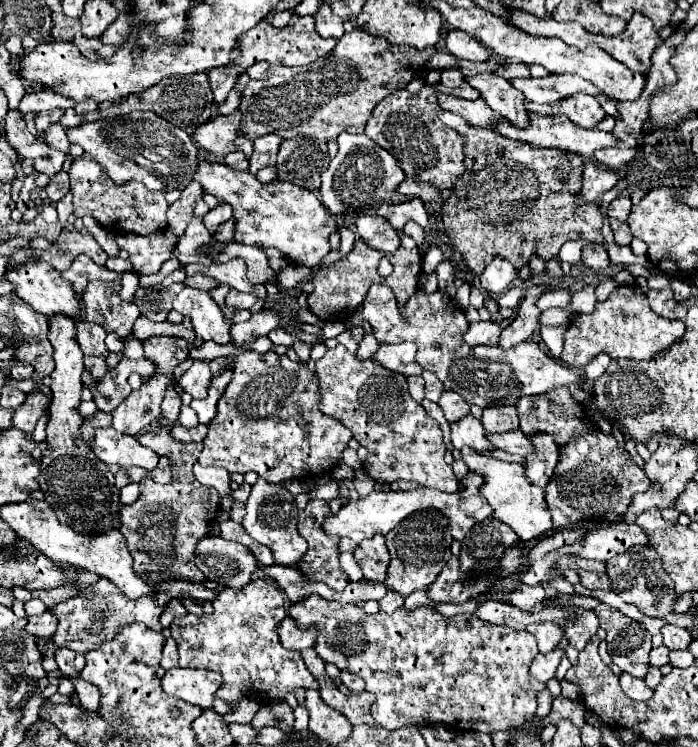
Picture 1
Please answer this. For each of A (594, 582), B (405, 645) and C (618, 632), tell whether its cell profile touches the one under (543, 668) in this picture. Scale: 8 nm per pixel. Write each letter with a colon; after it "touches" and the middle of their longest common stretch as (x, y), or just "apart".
A: apart
B: touches (534, 675)
C: apart

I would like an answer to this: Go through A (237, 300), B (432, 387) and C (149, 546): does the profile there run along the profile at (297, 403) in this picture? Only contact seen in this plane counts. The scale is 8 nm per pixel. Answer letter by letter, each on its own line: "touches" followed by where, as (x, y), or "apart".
A: apart
B: apart
C: touches (200, 452)

